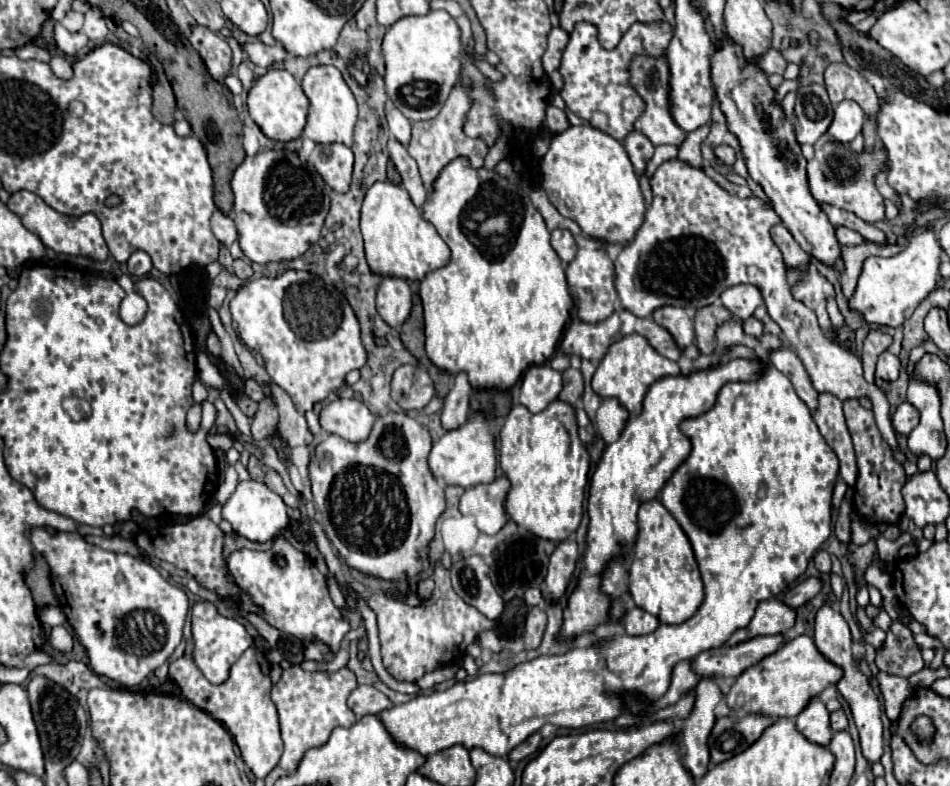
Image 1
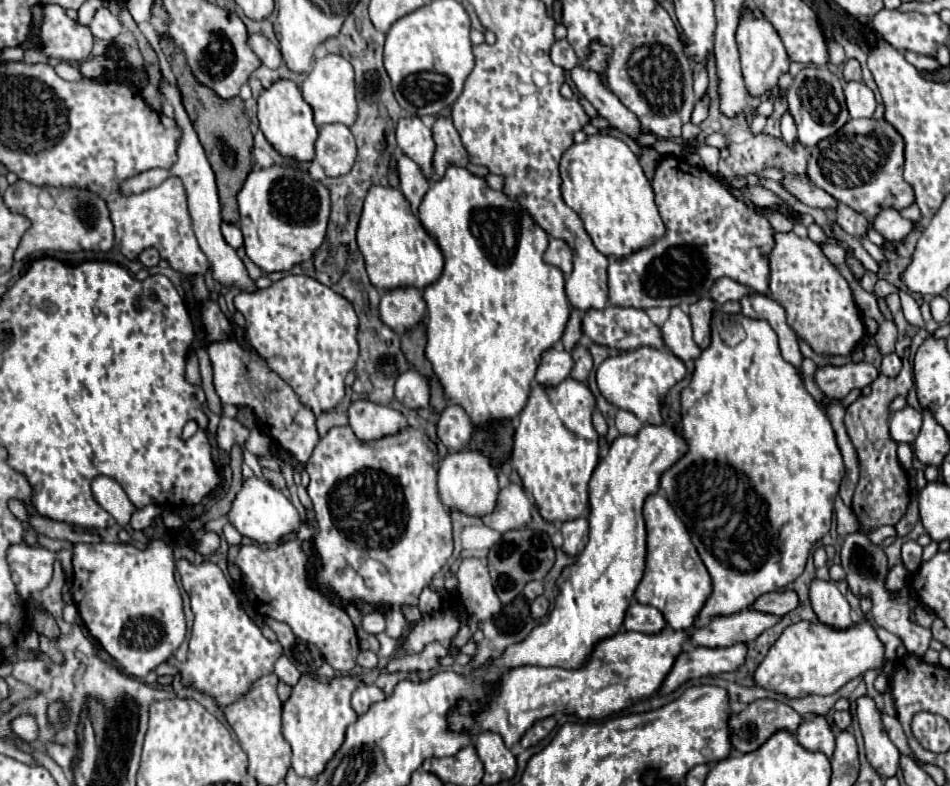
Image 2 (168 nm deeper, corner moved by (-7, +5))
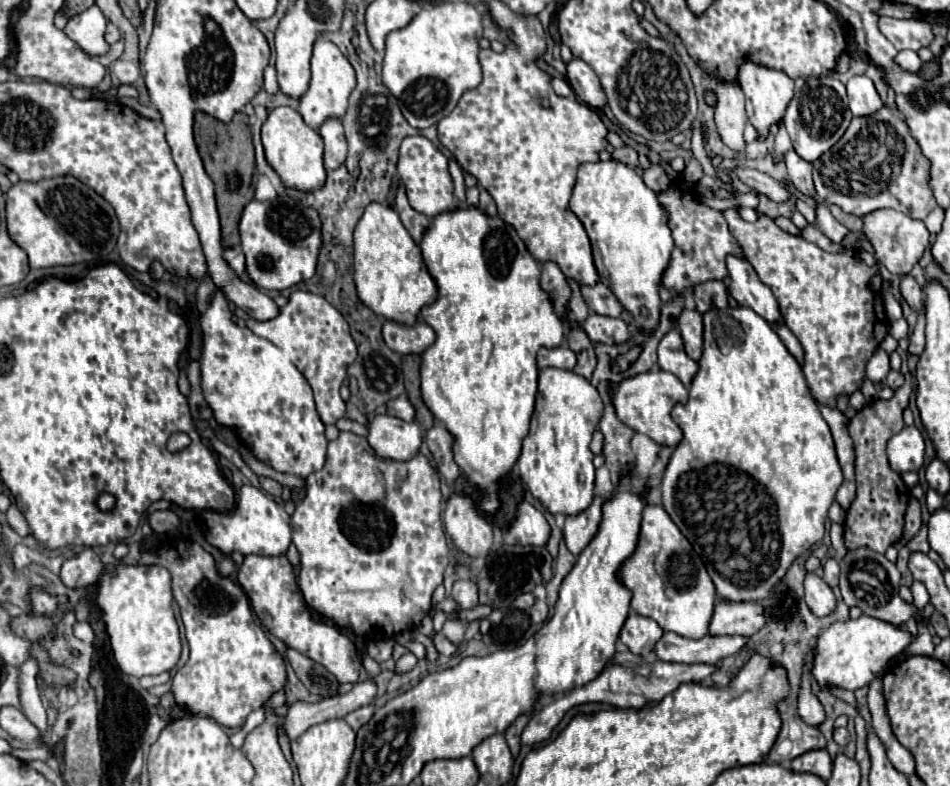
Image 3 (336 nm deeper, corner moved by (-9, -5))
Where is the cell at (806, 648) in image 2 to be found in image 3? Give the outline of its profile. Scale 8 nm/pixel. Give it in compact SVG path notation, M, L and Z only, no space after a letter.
M861 615L859 619L849 619L843 623L833 623L815 639L811 675L823 691L829 691L831 687L857 691L869 685L873 679L883 677L889 659L901 655L909 643L911 635L905 629L897 629L869 615Z

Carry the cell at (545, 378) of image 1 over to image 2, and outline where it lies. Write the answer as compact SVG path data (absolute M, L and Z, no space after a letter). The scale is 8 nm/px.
M551 347L543 351L541 363L537 367L537 381L541 385L557 385L571 375L573 357L563 347Z

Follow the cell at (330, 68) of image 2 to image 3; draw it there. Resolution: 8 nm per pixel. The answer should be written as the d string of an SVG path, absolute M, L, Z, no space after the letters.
M319 39L313 47L313 59L311 59L311 83L307 93L299 99L299 113L301 117L307 121L307 125L311 129L319 129L327 119L335 117L335 119L343 119L345 111L347 111L347 101L349 95L355 87L355 71L351 67L351 63L345 59L345 55L337 49L337 45L333 45L331 41Z

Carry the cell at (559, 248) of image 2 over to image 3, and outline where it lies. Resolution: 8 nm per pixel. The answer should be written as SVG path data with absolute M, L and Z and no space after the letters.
M545 261L543 263L543 275L541 275L541 287L549 293L553 293L553 305L555 305L555 311L561 315L565 311L565 305L567 301L571 299L571 287L563 275L563 271L559 269L557 263L553 261Z

